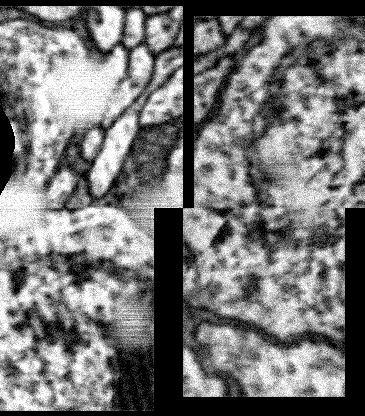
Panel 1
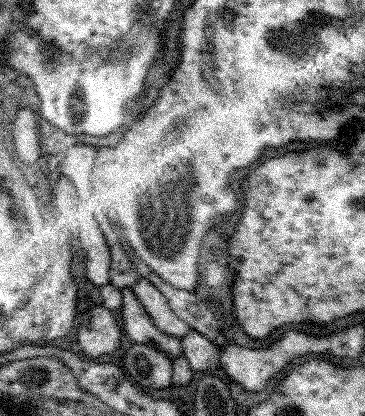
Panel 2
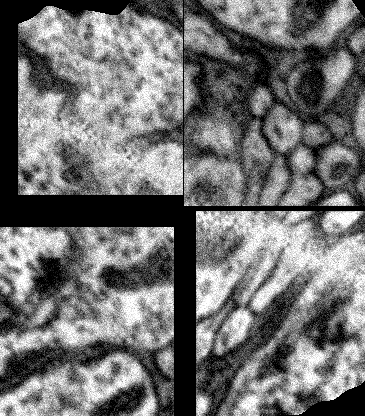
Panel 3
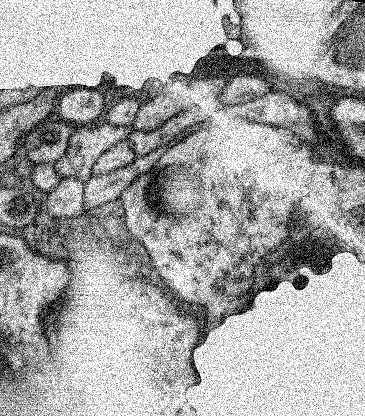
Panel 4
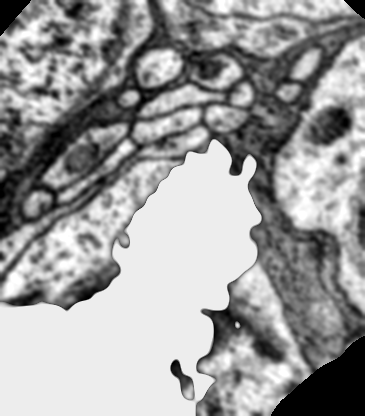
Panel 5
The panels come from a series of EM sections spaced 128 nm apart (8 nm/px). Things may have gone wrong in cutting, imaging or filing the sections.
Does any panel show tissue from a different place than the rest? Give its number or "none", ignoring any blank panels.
none

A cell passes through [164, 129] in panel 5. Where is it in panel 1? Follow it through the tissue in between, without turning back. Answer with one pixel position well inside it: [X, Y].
[207, 34]

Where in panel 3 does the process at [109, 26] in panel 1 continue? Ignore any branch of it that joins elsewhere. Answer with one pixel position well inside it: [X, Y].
[340, 216]

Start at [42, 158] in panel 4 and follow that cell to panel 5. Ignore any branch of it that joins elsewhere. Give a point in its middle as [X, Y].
[221, 70]

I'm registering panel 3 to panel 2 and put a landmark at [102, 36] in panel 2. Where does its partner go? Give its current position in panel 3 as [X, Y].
[89, 394]

